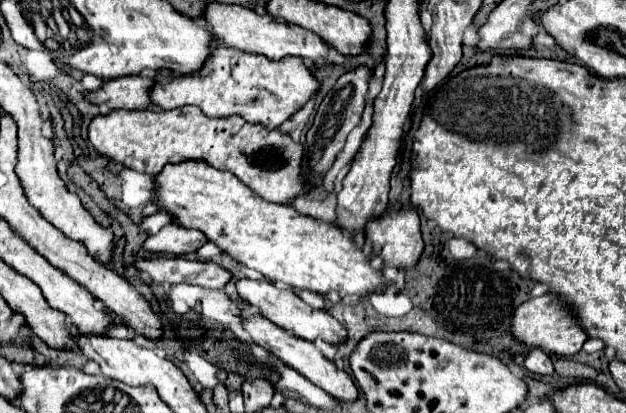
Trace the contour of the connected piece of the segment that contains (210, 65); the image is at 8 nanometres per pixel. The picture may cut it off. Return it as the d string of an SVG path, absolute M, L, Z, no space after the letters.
M214 46L212 56L200 72L176 76L172 80L162 74L156 76L156 86L152 88L150 98L162 110L174 110L192 104L212 118L240 114L248 122L262 124L272 130L304 108L306 102L316 96L318 88L320 82L302 58L294 56L274 62L260 54L248 54L228 46Z

